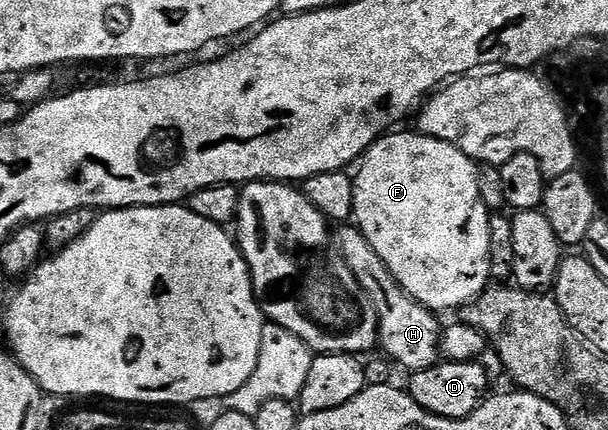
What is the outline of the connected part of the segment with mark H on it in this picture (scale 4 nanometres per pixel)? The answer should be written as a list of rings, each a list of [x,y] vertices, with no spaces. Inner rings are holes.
[[[342,224],[337,227],[336,249],[378,313],[378,340],[381,353],[390,361],[397,362],[406,372],[423,370],[435,365],[440,358],[439,315],[433,310],[427,310],[425,306],[419,306],[409,294],[402,291],[357,225]]]

